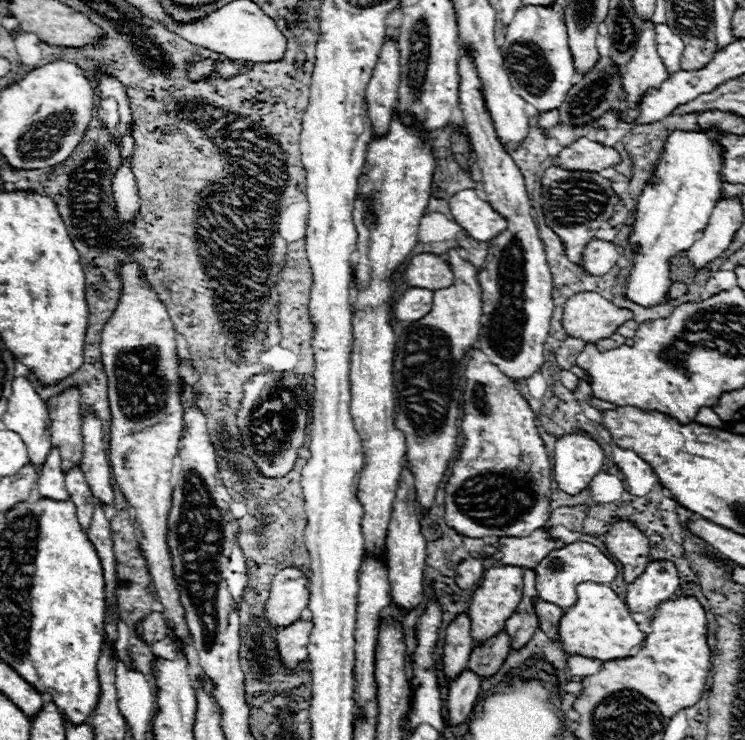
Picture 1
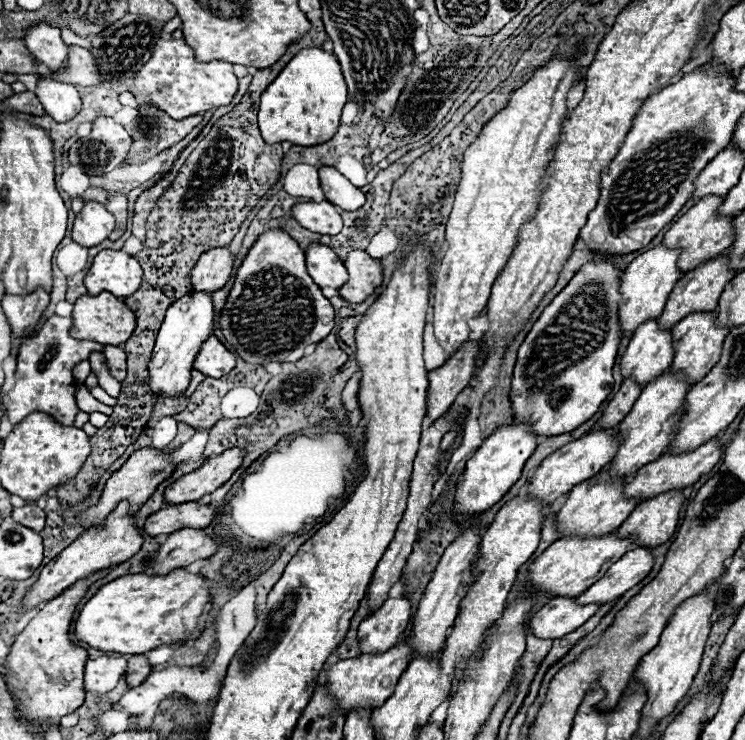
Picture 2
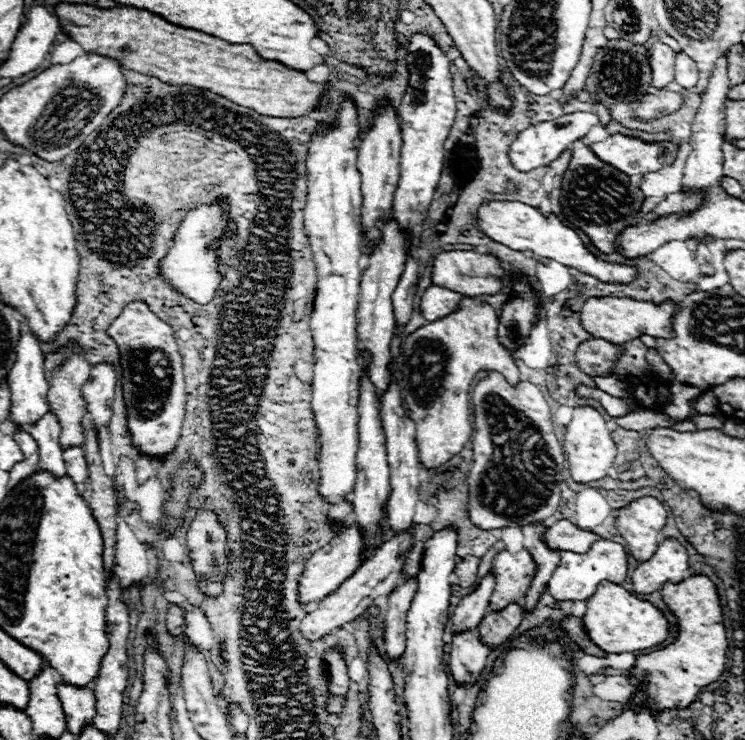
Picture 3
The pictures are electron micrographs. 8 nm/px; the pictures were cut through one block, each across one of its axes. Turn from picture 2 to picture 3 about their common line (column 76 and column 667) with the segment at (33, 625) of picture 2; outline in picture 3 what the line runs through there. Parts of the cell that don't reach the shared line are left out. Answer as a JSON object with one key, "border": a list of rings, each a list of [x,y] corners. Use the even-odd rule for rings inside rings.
{"border":[[[698,574],[678,584],[668,582],[660,592],[664,604],[668,604],[668,608],[678,618],[678,638],[674,644],[668,644],[662,650],[638,656],[634,668],[630,670],[630,674],[636,676],[644,688],[644,692],[632,698],[632,704],[640,708],[644,706],[644,702],[650,702],[650,708],[654,712],[666,708],[680,710],[690,706],[704,686],[720,678],[728,662],[728,638],[716,584],[708,576]],[[644,672],[648,672],[648,676],[644,676]]]}

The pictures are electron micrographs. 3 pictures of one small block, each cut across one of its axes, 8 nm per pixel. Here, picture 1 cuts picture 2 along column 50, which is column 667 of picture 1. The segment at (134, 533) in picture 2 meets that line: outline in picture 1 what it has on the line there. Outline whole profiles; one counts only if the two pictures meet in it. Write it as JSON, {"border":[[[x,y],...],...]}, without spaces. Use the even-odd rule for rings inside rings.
{"border":[[[652,560],[636,582],[628,584],[626,604],[630,612],[644,612],[670,600],[680,586],[678,568],[670,560]]]}

